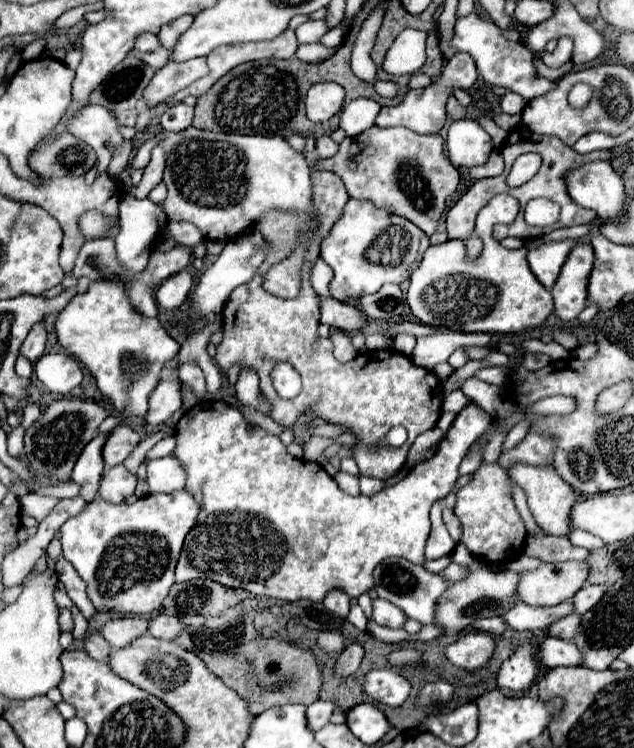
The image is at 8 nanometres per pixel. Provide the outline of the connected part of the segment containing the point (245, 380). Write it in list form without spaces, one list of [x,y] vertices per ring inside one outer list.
[[[245,370],[241,372],[241,376],[238,376],[238,380],[235,384],[237,402],[241,406],[251,406],[255,408],[257,412],[263,412],[269,416],[271,412],[271,402],[267,398],[261,396],[261,390],[259,390],[259,378],[253,370]]]

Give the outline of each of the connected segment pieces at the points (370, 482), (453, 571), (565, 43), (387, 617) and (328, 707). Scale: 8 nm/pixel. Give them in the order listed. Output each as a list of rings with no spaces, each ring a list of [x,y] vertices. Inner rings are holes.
[[[361,476],[359,480],[361,480],[361,492],[367,494],[367,496],[375,496],[377,490],[381,490],[383,484],[385,484],[385,482],[379,480],[379,478],[365,478],[365,476]]]
[[[451,562],[443,572],[439,572],[439,576],[441,576],[443,580],[447,580],[447,582],[455,582],[455,580],[459,580],[459,578],[463,576],[463,568]]]
[[[563,36],[557,48],[551,54],[545,54],[545,66],[549,68],[559,68],[565,62],[571,60],[571,50],[573,50],[573,40],[569,36]]]
[[[383,598],[373,600],[373,620],[377,624],[387,626],[387,628],[401,628],[405,618],[407,616],[399,608],[395,608],[391,602],[387,602]]]
[[[315,700],[311,706],[307,706],[307,726],[311,732],[323,728],[329,722],[329,716],[333,714],[335,704],[333,702],[323,702],[323,700]]]

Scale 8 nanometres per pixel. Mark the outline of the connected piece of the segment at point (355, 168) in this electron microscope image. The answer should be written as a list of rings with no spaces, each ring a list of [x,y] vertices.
[[[371,126],[355,138],[345,138],[339,152],[329,160],[319,160],[315,168],[339,174],[351,198],[371,200],[375,206],[411,220],[427,236],[437,230],[439,218],[445,210],[445,200],[459,184],[459,172],[445,156],[443,138],[439,134],[419,136],[403,126]]]

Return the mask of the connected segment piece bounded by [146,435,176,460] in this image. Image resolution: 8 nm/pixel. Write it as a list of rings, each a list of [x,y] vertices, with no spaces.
[[[174,435],[168,436],[161,441],[159,441],[155,446],[153,446],[146,454],[148,460],[153,460],[156,458],[164,457],[172,454],[176,446],[176,439]]]

